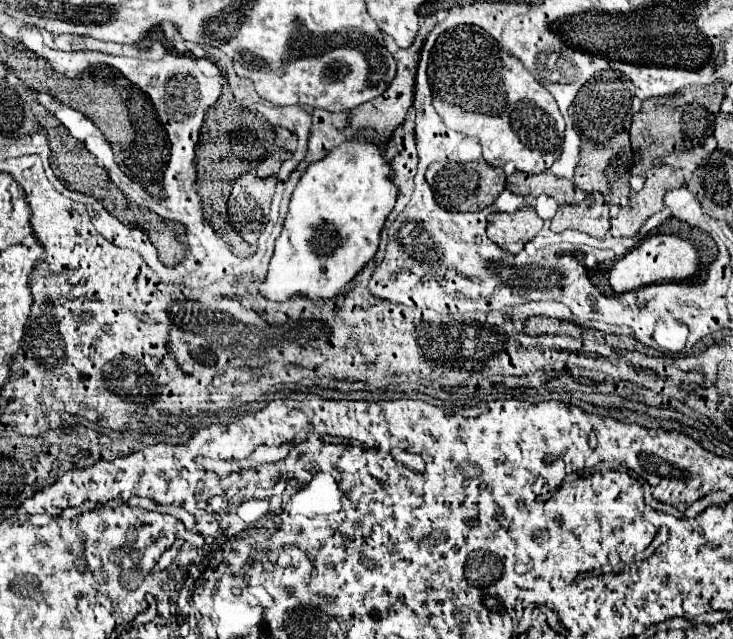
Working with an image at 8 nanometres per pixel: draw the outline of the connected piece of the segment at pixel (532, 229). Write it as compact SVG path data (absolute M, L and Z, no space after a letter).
M522 207L514 213L490 213L488 237L502 249L518 253L542 229L542 219L534 207Z

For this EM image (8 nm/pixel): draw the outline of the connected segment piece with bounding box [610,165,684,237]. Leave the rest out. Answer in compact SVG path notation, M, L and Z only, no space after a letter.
M670 165L656 167L642 187L642 191L632 193L626 207L618 209L616 217L610 217L610 231L614 237L632 237L642 227L642 223L662 209L662 197L668 189L680 187L684 183L684 175L680 169Z

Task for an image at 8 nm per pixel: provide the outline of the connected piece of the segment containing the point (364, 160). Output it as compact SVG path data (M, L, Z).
M362 129L346 143L332 149L324 159L308 165L290 199L290 209L282 233L276 239L276 249L270 259L266 281L260 287L260 293L266 299L284 301L290 295L306 295L312 301L330 299L350 279L354 279L354 275L362 271L368 261L372 261L378 251L380 231L398 197L398 187L392 179L394 169L384 153L386 145L378 143L378 133L372 129Z

